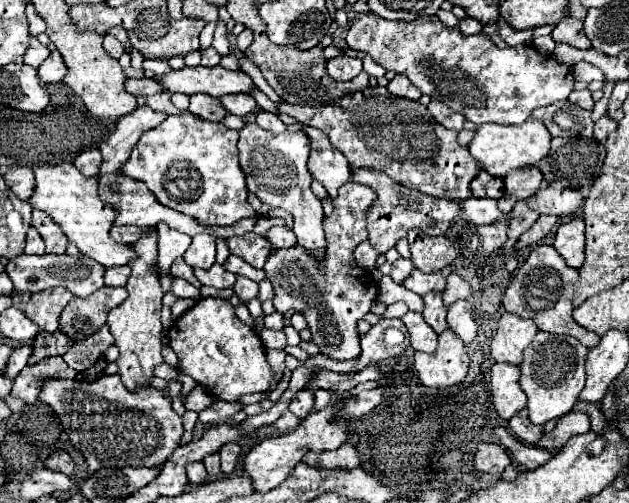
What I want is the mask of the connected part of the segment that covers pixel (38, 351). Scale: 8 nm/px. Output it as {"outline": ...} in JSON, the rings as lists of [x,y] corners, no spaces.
{"outline":[[[61,330],[57,332],[39,332],[35,342],[33,342],[33,356],[31,356],[31,362],[29,364],[35,364],[43,358],[49,358],[49,356],[63,356],[69,348],[71,348],[71,338],[67,338],[67,334],[63,334]]]}

